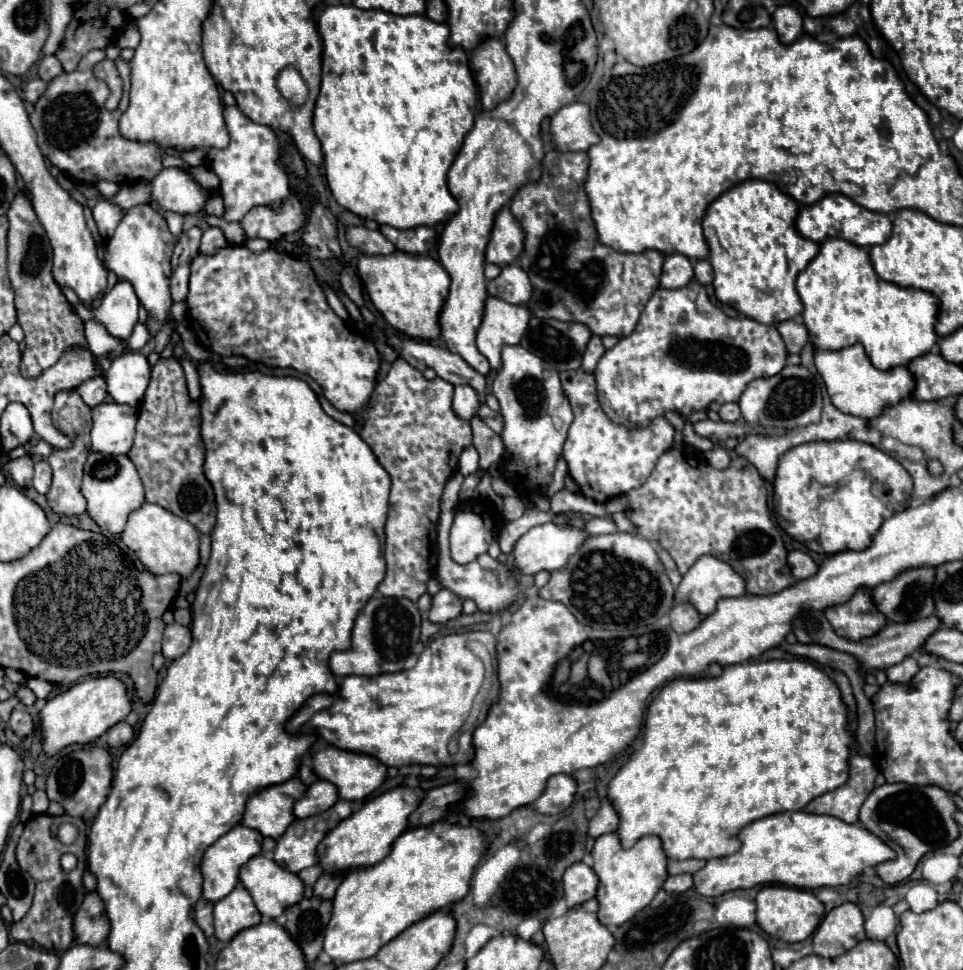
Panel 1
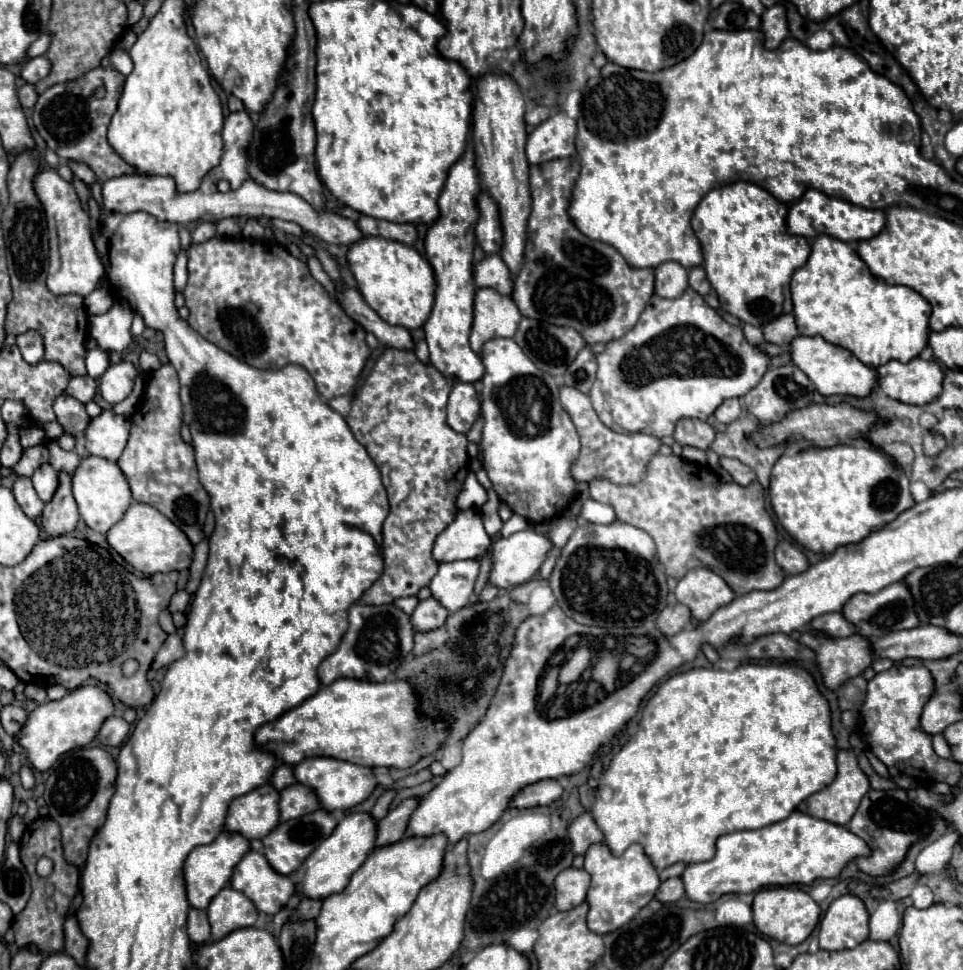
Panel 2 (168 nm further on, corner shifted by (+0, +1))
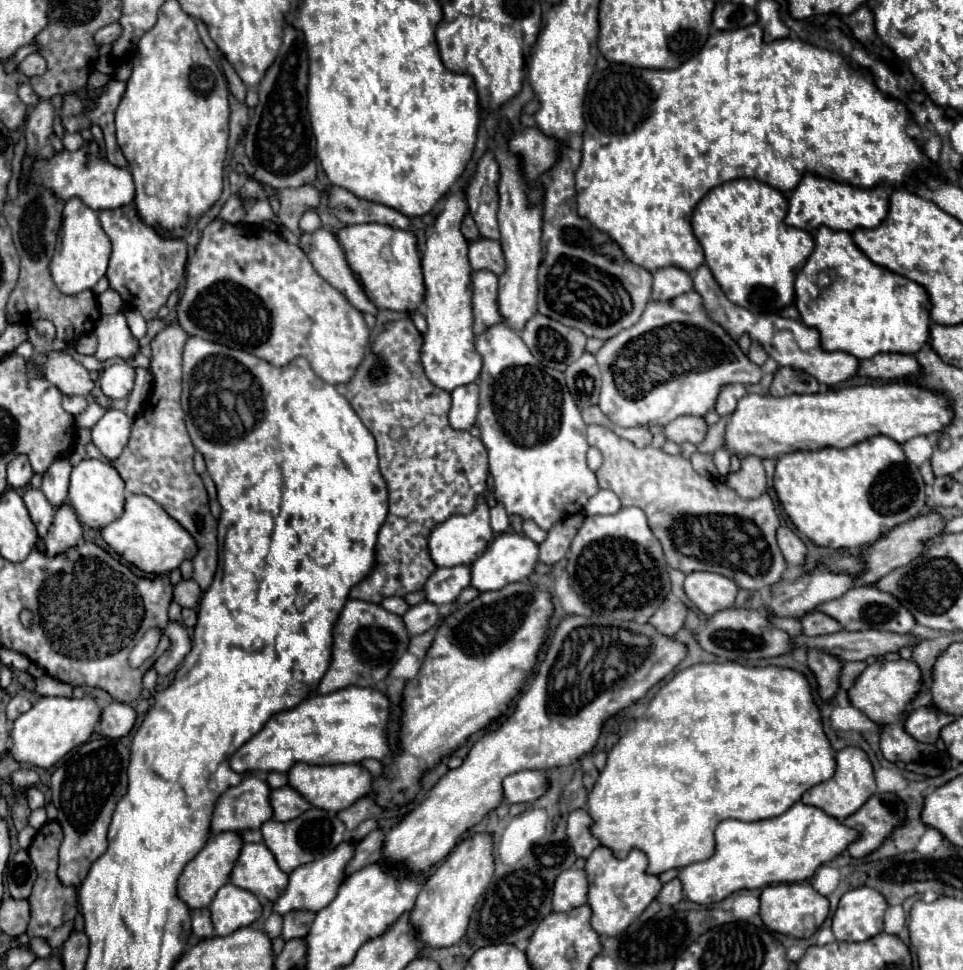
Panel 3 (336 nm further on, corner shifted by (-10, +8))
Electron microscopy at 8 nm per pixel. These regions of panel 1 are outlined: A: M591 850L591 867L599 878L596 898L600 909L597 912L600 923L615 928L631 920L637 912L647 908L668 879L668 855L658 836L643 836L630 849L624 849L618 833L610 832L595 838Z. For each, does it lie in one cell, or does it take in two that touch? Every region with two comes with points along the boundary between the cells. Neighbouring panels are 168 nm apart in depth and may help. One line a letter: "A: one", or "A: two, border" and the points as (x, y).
A: one

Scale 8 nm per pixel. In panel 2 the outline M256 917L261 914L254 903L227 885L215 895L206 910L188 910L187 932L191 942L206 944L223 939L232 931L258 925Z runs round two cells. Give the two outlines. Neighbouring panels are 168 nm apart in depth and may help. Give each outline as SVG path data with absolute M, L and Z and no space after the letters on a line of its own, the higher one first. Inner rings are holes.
M229 885L215 895L206 908L206 914L213 942L223 939L232 931L258 925L256 917L261 917L254 903Z
M191 908L188 910L187 932L191 942L206 944L211 942L211 928L206 910Z

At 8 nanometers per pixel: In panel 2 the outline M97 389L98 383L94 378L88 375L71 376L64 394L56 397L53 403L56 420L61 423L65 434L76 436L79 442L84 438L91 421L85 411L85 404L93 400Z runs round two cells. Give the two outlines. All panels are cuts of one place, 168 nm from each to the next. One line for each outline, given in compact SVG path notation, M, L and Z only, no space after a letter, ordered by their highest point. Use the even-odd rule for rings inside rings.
M88 375L71 376L66 387L66 395L74 397L79 403L88 404L97 394L97 380Z
M60 394L53 403L53 411L56 420L61 423L65 434L72 434L80 442L84 438L84 432L88 428L88 414L85 411L85 403L79 403L70 395Z

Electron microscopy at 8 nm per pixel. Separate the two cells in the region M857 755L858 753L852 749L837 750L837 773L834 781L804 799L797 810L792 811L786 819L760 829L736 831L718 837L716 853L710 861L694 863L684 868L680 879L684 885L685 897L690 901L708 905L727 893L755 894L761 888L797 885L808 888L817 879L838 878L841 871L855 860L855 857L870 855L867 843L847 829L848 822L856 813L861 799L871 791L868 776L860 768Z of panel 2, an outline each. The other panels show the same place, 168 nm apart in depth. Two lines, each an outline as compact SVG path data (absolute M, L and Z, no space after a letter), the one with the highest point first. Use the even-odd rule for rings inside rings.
M837 750L836 765L837 773L834 781L830 785L824 787L821 791L817 791L813 795L810 795L807 799L804 799L797 810L801 813L807 813L816 819L822 819L834 823L835 825L847 826L851 821L854 813L858 809L861 799L871 791L871 784L868 780L868 776L860 768L857 760L856 751L854 750Z
M795 810L778 823L721 835L716 840L714 857L710 861L688 865L680 879L685 897L708 905L727 893L755 894L761 888L797 885L808 888L817 879L838 878L855 857L867 855L870 855L870 847L847 826L835 825Z

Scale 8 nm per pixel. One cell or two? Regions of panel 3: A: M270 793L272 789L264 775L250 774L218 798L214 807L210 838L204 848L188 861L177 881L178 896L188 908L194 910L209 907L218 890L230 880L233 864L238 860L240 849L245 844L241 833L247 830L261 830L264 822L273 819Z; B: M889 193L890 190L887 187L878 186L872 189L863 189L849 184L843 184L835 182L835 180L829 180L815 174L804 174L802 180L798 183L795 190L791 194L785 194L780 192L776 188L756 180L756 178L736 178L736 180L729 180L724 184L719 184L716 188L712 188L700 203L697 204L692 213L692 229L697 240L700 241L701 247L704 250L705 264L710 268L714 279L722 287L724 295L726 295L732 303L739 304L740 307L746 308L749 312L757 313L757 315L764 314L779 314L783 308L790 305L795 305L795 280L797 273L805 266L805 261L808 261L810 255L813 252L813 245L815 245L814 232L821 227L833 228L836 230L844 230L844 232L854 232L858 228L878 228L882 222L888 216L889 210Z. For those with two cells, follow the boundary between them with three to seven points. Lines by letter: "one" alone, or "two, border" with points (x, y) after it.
A: two, border (211, 833), (228, 830), (240, 833)
B: two, border (788, 194), (787, 213), (784, 220), (789, 225), (812, 232)

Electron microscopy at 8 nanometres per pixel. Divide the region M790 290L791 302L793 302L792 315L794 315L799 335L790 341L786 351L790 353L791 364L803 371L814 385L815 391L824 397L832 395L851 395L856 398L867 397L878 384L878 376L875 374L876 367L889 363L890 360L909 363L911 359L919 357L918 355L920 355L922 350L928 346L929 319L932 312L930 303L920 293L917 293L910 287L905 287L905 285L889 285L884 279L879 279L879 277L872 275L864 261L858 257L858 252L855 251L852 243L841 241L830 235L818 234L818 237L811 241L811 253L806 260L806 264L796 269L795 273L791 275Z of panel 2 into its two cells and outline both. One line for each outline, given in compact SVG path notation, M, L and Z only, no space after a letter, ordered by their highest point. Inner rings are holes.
M818 234L811 241L811 253L806 264L796 269L790 282L792 315L799 335L819 336L824 341L848 349L850 353L868 367L880 367L890 360L909 363L919 357L928 346L930 303L905 285L889 285L884 279L872 275L864 261L858 257L854 245L830 235Z
M797 335L790 341L786 351L790 353L791 364L803 371L814 385L815 391L824 397L832 395L867 397L878 384L875 368L864 365L848 349L832 345L824 341L822 337Z

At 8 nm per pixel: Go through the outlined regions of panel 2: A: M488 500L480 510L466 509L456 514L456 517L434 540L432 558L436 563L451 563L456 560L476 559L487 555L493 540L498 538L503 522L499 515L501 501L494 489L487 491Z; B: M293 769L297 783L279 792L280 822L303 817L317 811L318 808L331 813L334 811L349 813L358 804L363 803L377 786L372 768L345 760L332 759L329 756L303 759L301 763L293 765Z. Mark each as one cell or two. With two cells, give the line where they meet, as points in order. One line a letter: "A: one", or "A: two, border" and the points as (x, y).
A: two, border (479, 510), (483, 528), (493, 539)
B: two, border (297, 783), (299, 782), (307, 786), (314, 793), (321, 807)

